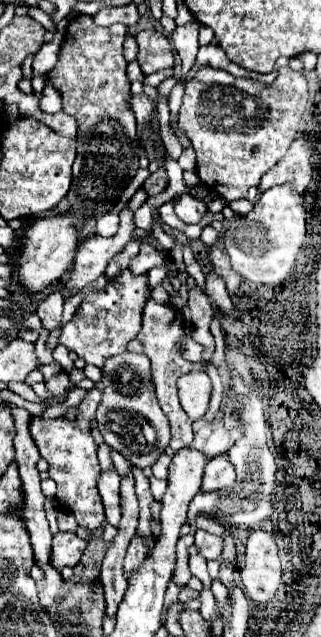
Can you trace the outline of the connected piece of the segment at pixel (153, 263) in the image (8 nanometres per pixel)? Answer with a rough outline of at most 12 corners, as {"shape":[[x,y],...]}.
{"shape":[[142,243],[132,259],[130,271],[146,275],[164,265],[162,253],[154,245]]}

